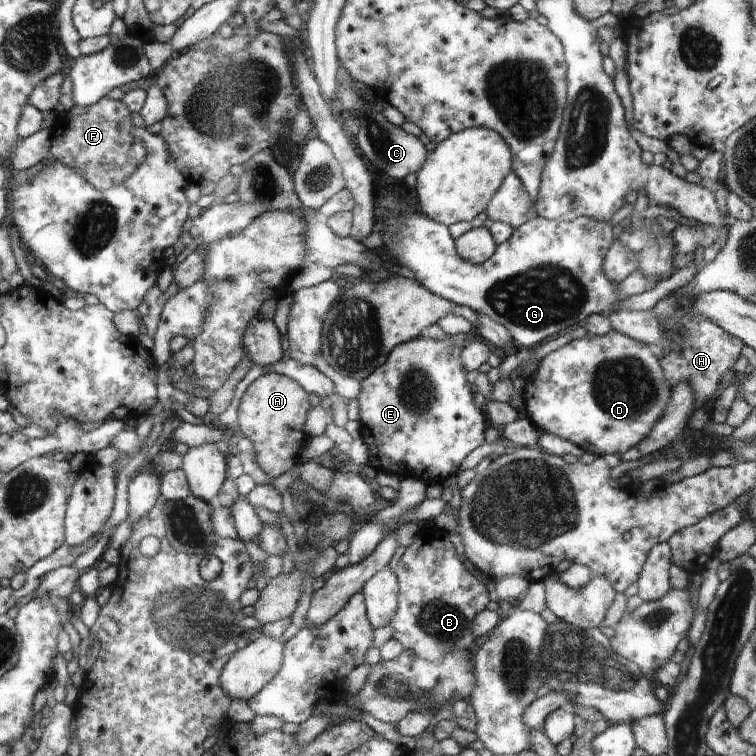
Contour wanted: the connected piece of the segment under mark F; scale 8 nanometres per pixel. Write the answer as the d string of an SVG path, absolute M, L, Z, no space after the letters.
M108 97L87 107L73 105L52 126L50 157L72 166L72 170L80 170L98 190L108 190L114 182L124 182L147 155L144 143L133 133L135 126L130 113L124 101Z

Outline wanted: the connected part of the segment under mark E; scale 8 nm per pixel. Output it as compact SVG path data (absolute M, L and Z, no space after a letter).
M420 336L418 338L409 340L408 342L396 345L387 356L385 363L382 366L376 368L370 376L361 380L361 390L357 397L357 403L359 404L358 421L360 423L361 439L366 448L368 448L368 464L372 466L377 472L386 472L395 474L398 478L416 478L423 480L428 485L441 484L445 478L452 476L452 474L458 474L460 462L478 446L484 444L484 431L489 427L486 421L489 419L485 415L485 411L474 405L474 399L472 399L473 387L468 383L466 379L467 370L464 368L464 361L460 358L460 352L464 345L460 343L456 344L450 337L444 340L434 340L430 337Z

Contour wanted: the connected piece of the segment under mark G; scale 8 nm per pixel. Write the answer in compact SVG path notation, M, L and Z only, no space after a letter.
M374 187L374 192L376 194L375 206L377 208L376 230L379 230L385 236L384 248L386 248L387 253L394 257L398 264L406 266L411 270L416 275L416 278L420 280L420 284L430 292L433 292L440 296L440 298L445 298L454 304L468 306L468 308L474 310L478 315L490 317L495 323L500 323L502 326L505 326L510 333L511 340L516 349L523 349L532 346L532 344L538 344L538 342L542 342L542 340L546 340L546 338L550 338L550 336L554 336L554 334L558 334L558 332L562 332L562 330L570 331L572 329L571 326L580 326L590 315L610 313L613 308L616 309L619 306L619 303L623 301L623 298L626 298L617 291L618 283L609 279L604 274L603 270L604 257L607 255L607 250L614 242L614 238L612 237L613 225L608 221L604 222L588 217L575 218L570 222L557 221L556 219L550 220L539 217L533 212L524 224L521 224L517 229L513 230L512 236L510 236L506 242L503 242L496 247L494 254L488 258L486 262L474 264L460 258L455 247L455 239L448 232L447 226L444 226L435 220L428 219L424 213L420 214L414 212L402 201L401 197L396 200L392 194L386 194L386 192L384 192L384 196L382 196L382 194L378 192L377 187Z

